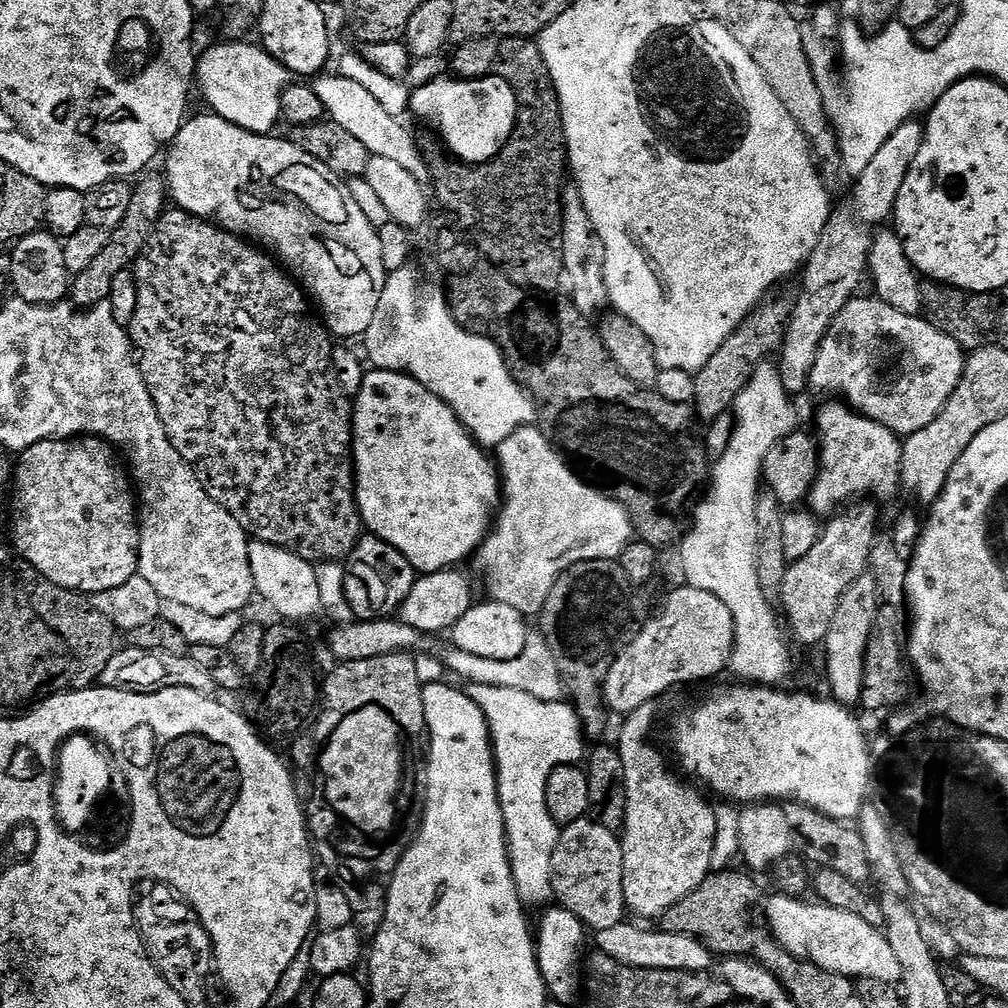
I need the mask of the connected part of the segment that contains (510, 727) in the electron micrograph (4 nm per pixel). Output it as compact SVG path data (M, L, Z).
M468 684L466 691L470 699L482 710L488 723L488 734L492 737L492 755L496 758L498 802L502 806L510 870L514 874L514 886L518 890L518 898L528 910L551 905L554 900L552 895L554 846L558 846L561 825L556 824L554 818L550 818L550 810L546 810L546 782L558 766L579 765L585 759L586 737L584 729L580 727L580 716L571 703L539 700L534 698L534 694L526 694L526 690Z

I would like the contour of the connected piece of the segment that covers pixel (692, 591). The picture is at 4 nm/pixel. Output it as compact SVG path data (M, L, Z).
M681 586L664 600L664 605L639 625L638 631L616 655L610 674L604 679L604 703L609 713L627 718L644 704L652 704L655 696L671 690L675 684L692 684L695 680L708 680L728 668L732 652L736 648L734 638L734 618L723 604L722 598L714 598L706 590Z

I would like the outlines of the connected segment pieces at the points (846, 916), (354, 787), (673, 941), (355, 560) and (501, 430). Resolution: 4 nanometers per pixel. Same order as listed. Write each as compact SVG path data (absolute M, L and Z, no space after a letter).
M775 894L763 905L772 937L800 960L808 960L827 972L849 978L874 978L895 985L901 979L900 963L887 935L877 925L866 922L850 910L838 910L808 898Z
M369 701L345 712L318 752L318 773L324 779L322 794L330 800L330 806L361 826L386 826L388 821L393 821L398 815L396 803L400 800L404 770L408 766L408 736L406 722L397 719L393 708L385 708L384 704Z
M625 922L618 926L610 926L606 930L595 933L595 947L602 954L614 958L614 962L622 962L626 966L634 966L642 970L686 970L687 972L708 972L711 969L713 953L708 951L708 947L700 941L695 940L693 936L687 936L681 932L665 932L655 930L651 932L648 928L635 928L631 922Z
M371 534L365 535L349 554L344 569L346 598L352 607L356 620L382 620L391 617L404 603L406 594L414 586L416 569L406 562L406 558L394 546Z
M409 266L402 270L394 270L389 272L388 281L384 283L382 290L382 298L378 302L378 310L374 314L374 322L370 322L366 335L363 337L362 343L368 351L367 359L372 359L371 367L376 370L386 372L407 372L413 376L418 382L422 382L422 386L426 386L426 390L430 390L434 394L438 394L438 398L442 398L450 406L450 410L454 410L454 414L459 418L461 424L468 429L470 435L476 439L476 443L488 450L499 448L502 442L506 442L506 438L510 438L510 434L514 434L520 428L526 428L535 425L538 420L538 409L536 401L529 396L528 391L512 377L507 364L504 363L504 354L500 351L493 340L487 340L486 337L478 335L477 332L467 332L456 319L453 318L451 310L448 308L448 298L443 287L435 288L432 284L427 284L422 277L414 270L415 267Z

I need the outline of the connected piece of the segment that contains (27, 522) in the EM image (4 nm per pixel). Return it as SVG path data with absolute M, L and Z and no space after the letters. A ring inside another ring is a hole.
M85 436L66 440L40 440L19 453L15 461L14 487L10 492L11 547L26 562L30 562L34 570L50 578L50 582L66 586L66 590L85 594L114 590L114 586L130 582L140 567L138 500L129 473L122 464L120 469L115 454L113 445L107 440L98 436Z

